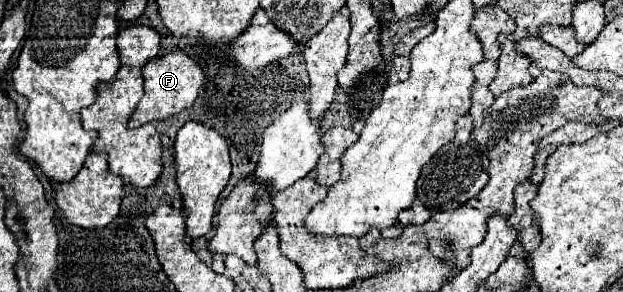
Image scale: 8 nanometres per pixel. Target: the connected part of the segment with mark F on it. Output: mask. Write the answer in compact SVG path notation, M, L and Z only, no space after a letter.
M171 53L171 55L151 59L143 67L143 81L145 81L143 83L145 93L129 119L129 127L141 127L149 121L161 121L161 119L167 119L179 111L191 107L197 99L199 87L203 85L203 71L189 55Z

